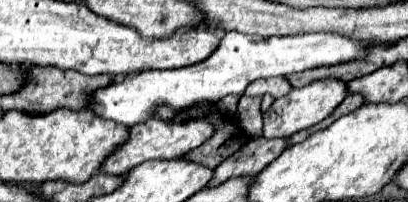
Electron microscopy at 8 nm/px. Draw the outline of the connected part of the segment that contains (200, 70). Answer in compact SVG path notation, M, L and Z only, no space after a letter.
M237 31L225 33L215 53L191 67L171 69L171 71L143 71L125 75L113 85L99 89L93 95L91 111L99 117L113 119L127 127L137 125L149 117L155 117L157 105L169 105L173 109L187 109L199 101L219 101L225 95L243 95L245 87L255 79L265 77L285 77L291 73L301 73L313 67L337 65L357 57L365 57L365 49L371 45L363 41L353 41L349 37L341 37L335 33L307 33L293 37L259 37L259 35L243 35Z

